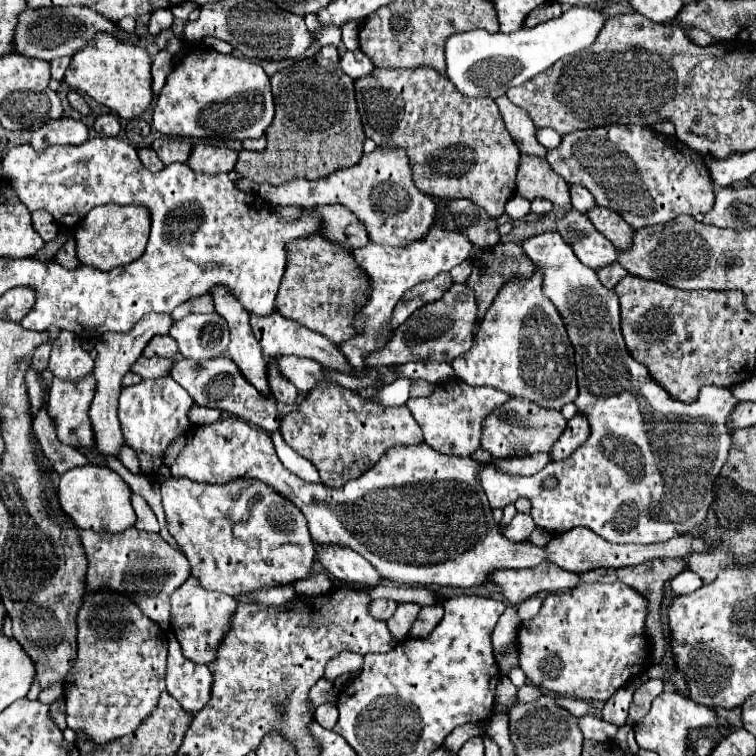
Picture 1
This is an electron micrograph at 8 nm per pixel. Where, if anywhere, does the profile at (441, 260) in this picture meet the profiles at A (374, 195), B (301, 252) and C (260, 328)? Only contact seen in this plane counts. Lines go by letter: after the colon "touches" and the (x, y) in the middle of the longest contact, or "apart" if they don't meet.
A: touches (408, 244)
B: touches (362, 302)
C: touches (343, 354)

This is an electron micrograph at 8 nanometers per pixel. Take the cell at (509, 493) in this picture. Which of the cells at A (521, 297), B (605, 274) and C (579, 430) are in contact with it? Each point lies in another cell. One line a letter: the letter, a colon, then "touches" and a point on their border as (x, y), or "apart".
A: touches (564, 327)
B: touches (602, 283)
C: touches (579, 445)

